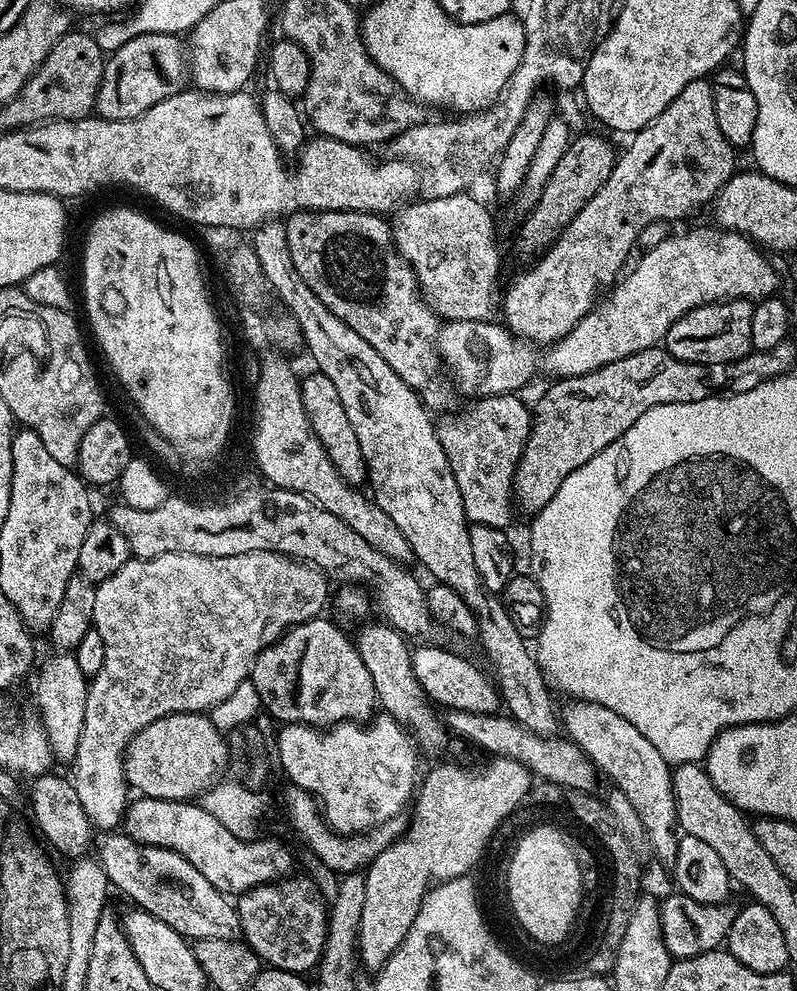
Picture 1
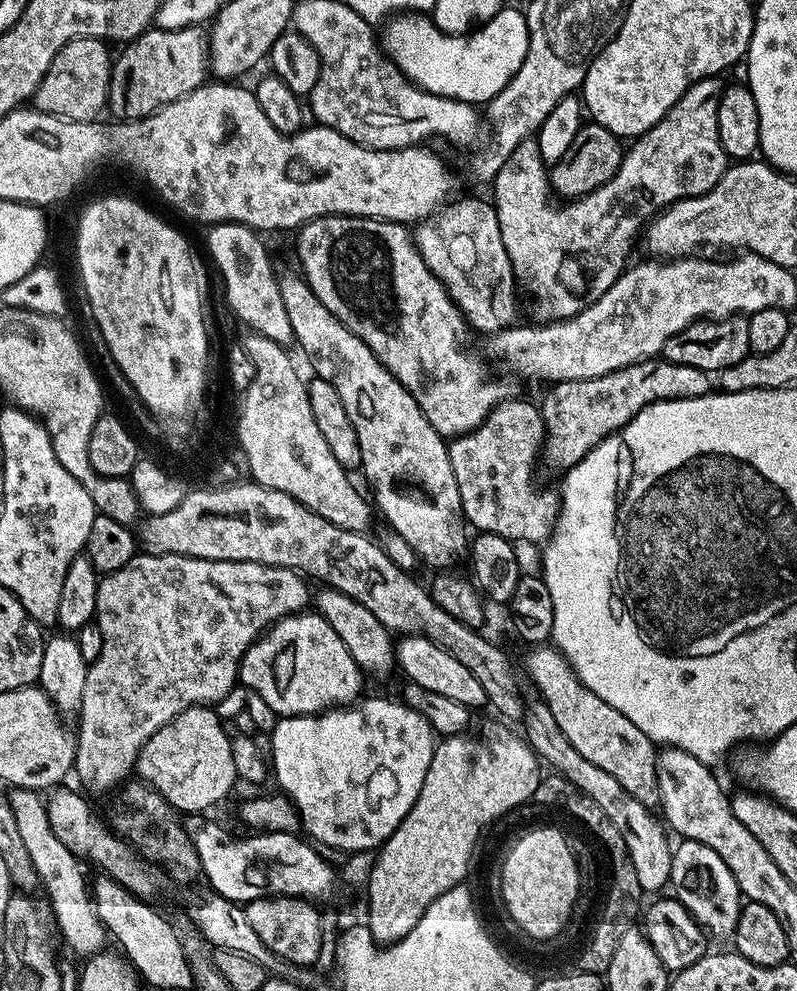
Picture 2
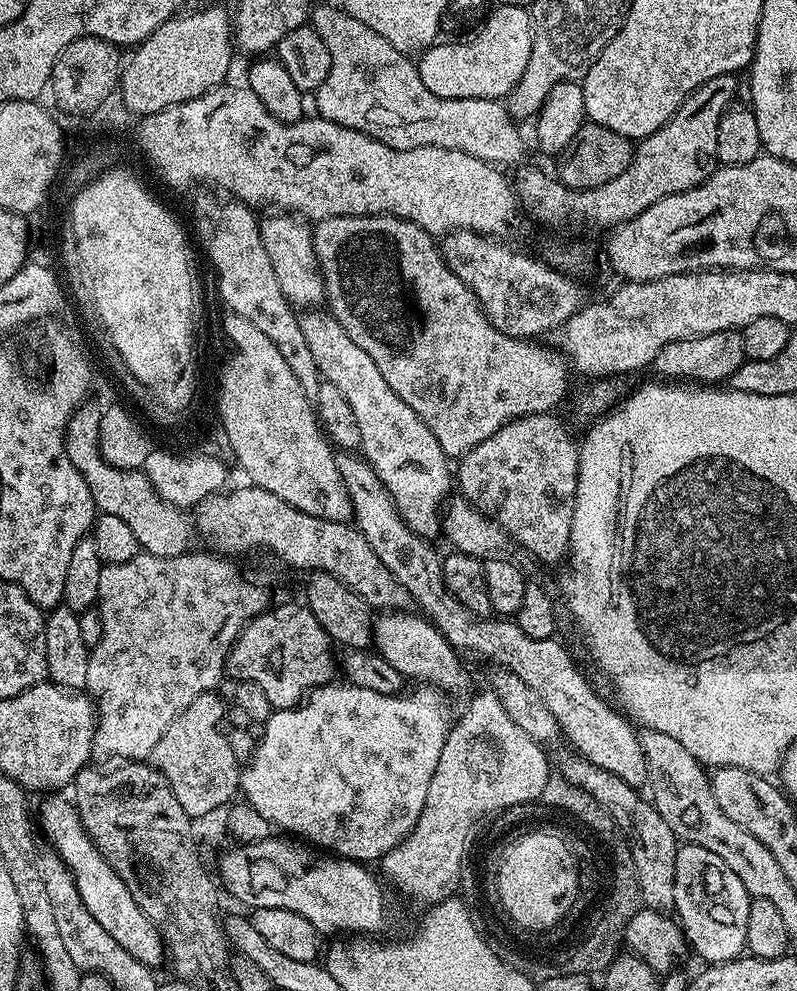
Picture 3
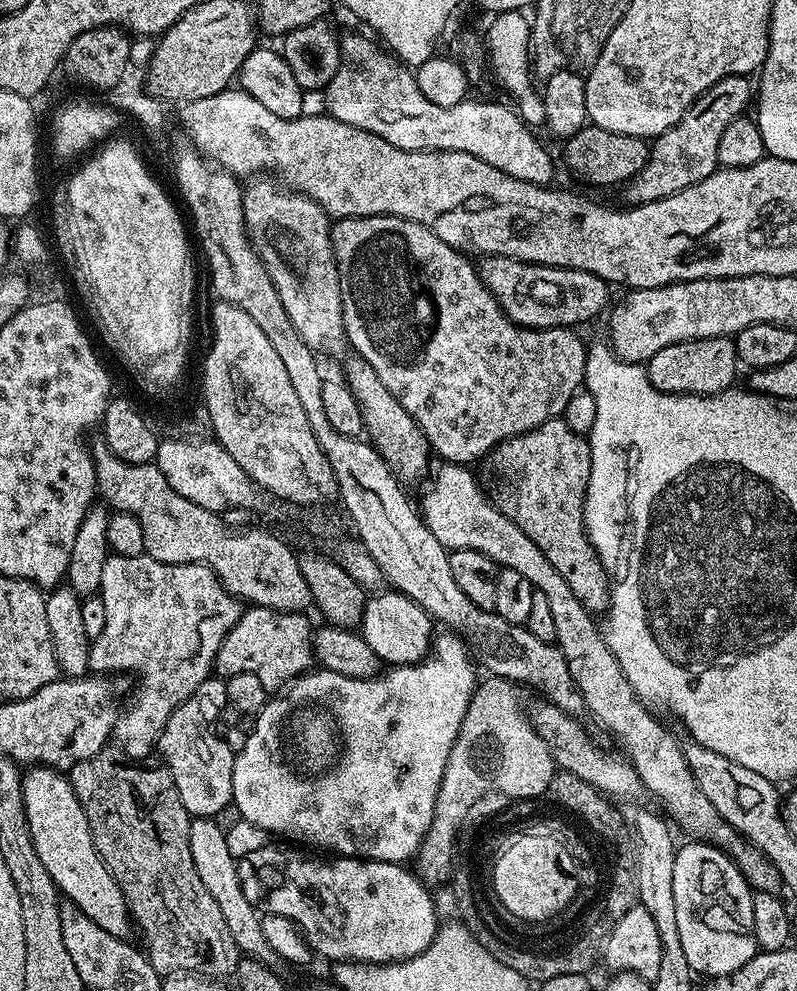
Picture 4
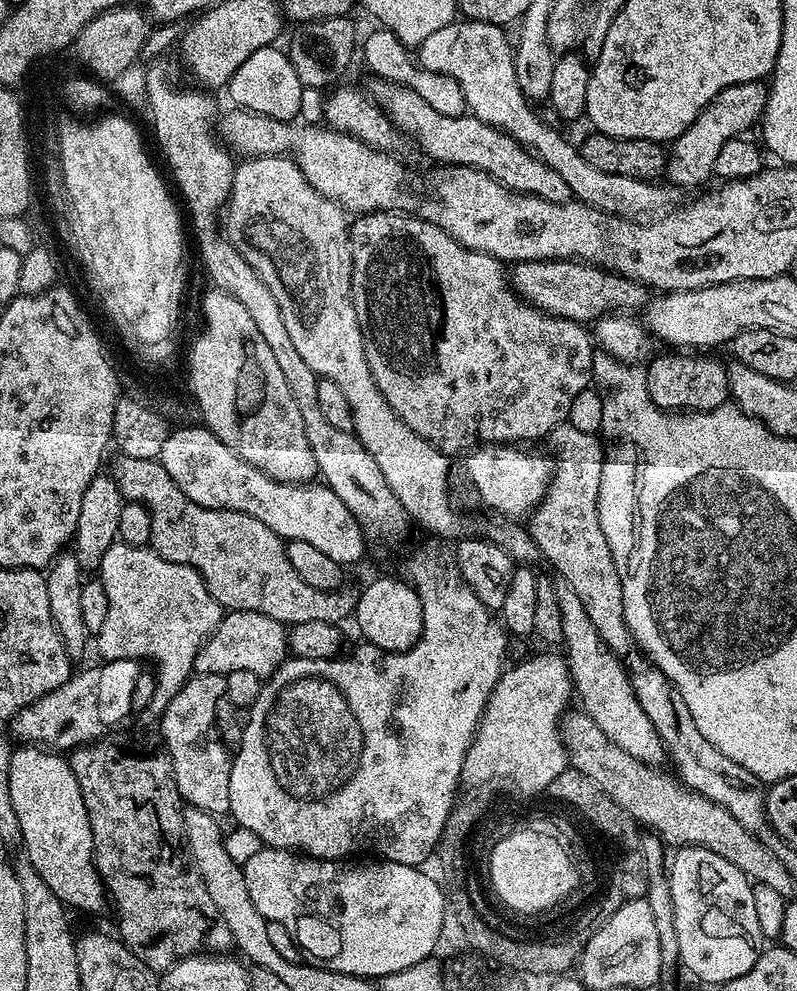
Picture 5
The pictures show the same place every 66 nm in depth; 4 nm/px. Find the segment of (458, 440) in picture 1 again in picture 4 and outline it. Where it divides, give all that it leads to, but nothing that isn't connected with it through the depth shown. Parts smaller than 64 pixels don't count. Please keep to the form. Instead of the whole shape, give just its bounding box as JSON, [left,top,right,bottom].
[490,418,610,614]

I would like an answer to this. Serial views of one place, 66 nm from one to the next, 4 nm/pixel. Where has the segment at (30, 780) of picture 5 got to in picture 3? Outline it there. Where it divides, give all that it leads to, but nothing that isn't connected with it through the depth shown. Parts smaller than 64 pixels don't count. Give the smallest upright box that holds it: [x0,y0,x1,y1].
[38,794,166,969]

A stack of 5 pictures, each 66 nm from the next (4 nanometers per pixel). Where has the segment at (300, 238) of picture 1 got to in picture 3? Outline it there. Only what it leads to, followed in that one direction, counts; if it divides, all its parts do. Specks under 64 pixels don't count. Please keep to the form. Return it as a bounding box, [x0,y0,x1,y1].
[312,216,570,458]

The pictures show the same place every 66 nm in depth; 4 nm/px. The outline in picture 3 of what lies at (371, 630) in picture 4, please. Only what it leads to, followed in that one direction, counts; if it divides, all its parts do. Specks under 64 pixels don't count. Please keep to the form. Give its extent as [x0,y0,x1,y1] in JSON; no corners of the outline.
[374,610,468,694]

